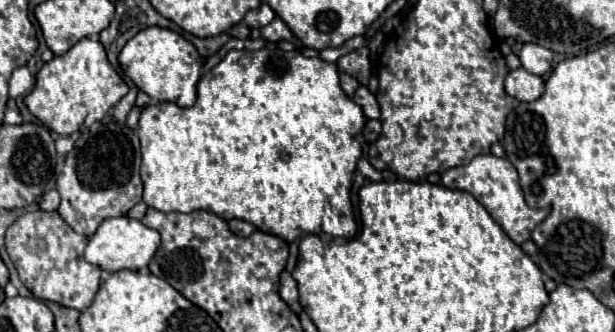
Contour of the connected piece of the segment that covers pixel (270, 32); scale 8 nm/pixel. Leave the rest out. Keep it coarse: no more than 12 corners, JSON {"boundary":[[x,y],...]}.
{"boundary":[[282,19],[260,29],[268,41],[292,39],[292,31]]}

